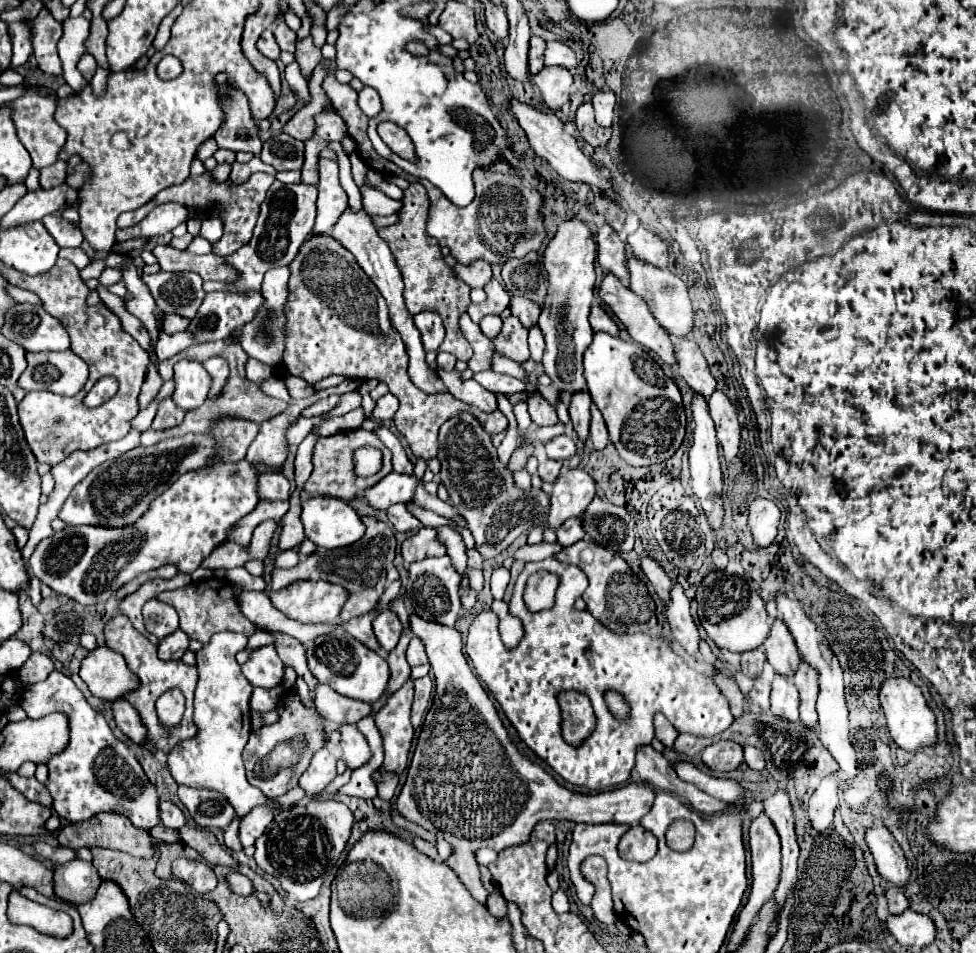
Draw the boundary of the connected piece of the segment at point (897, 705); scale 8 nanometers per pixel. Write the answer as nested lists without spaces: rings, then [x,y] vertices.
[[[890,678],[882,684],[880,688],[880,706],[886,714],[886,722],[888,722],[888,732],[894,738],[894,742],[908,750],[908,752],[920,752],[924,748],[934,748],[938,742],[936,736],[936,716],[934,712],[928,708],[926,698],[922,696],[922,690],[912,684],[906,678]]]

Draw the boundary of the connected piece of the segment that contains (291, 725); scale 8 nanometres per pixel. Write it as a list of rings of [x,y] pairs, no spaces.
[[[294,690],[284,694],[284,698],[278,704],[278,712],[280,720],[276,724],[262,726],[260,730],[252,732],[244,748],[246,778],[268,798],[278,798],[296,788],[298,778],[308,768],[312,754],[324,746],[322,718],[314,708],[304,708]]]

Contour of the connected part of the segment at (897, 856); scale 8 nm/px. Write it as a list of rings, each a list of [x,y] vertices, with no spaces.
[[[876,822],[874,828],[866,830],[866,842],[876,860],[878,874],[886,882],[890,882],[898,888],[904,888],[910,880],[912,866],[910,866],[908,858],[904,856],[904,850],[896,844],[892,832],[888,832],[888,828],[884,824]]]

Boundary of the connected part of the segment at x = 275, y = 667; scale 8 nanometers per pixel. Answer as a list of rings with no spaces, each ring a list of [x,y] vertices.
[[[264,646],[250,652],[250,660],[242,666],[242,674],[254,688],[276,688],[284,678],[284,664],[274,646]]]

